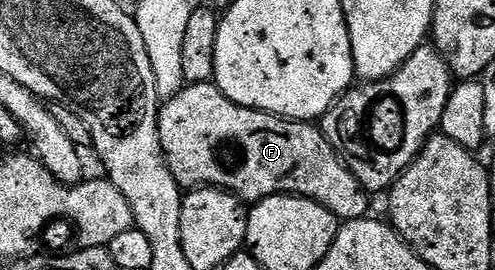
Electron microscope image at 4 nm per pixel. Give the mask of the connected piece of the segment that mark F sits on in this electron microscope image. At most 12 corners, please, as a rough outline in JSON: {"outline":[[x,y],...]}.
{"outline":[[186,84],[160,106],[182,190],[319,202],[370,194],[316,124]]}

